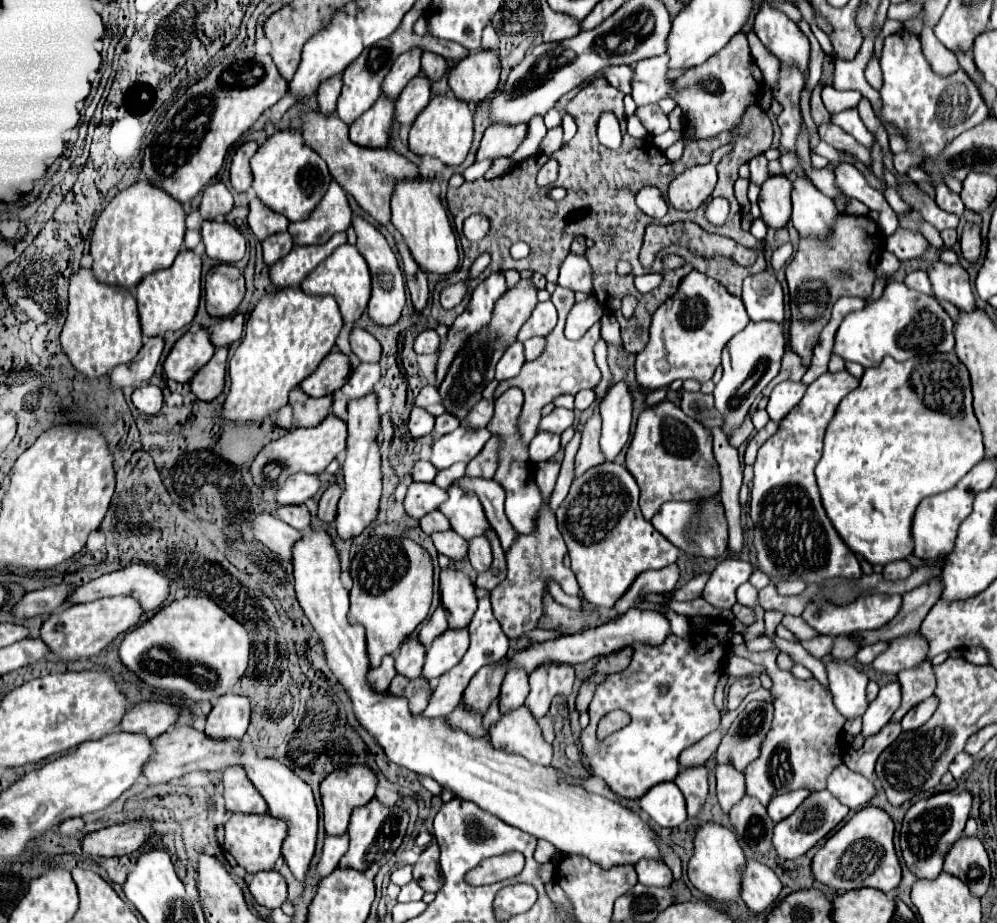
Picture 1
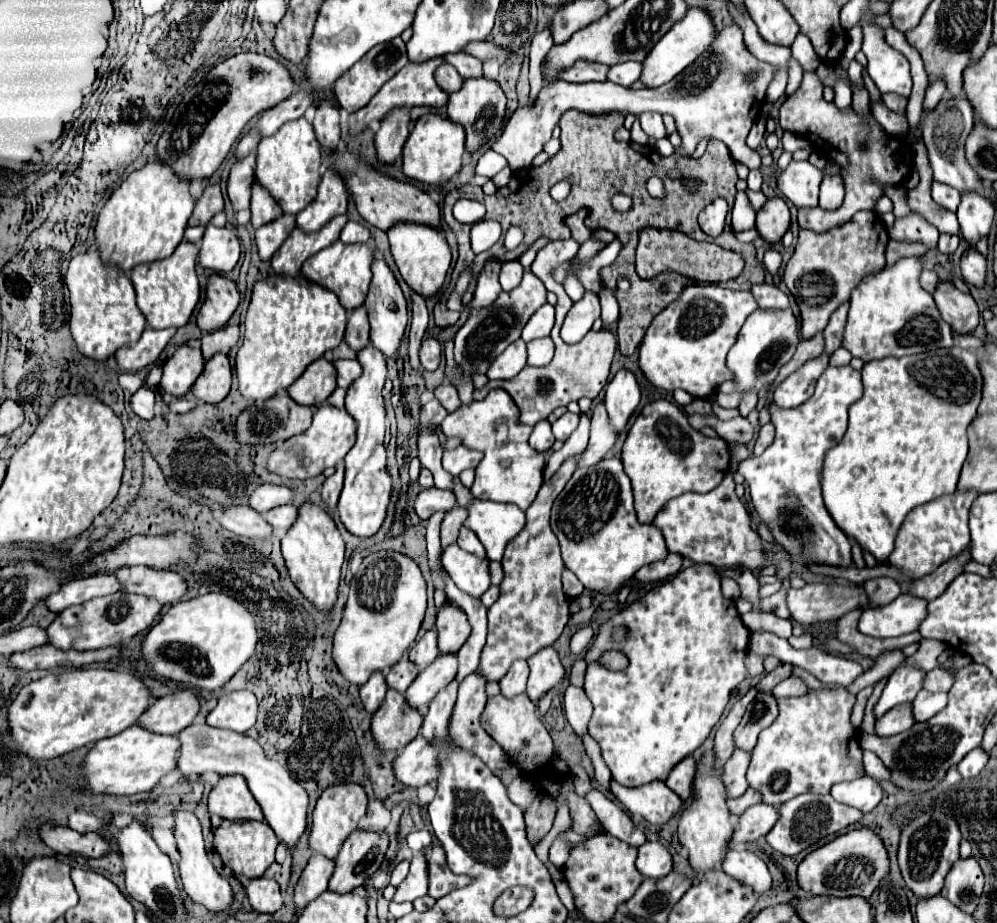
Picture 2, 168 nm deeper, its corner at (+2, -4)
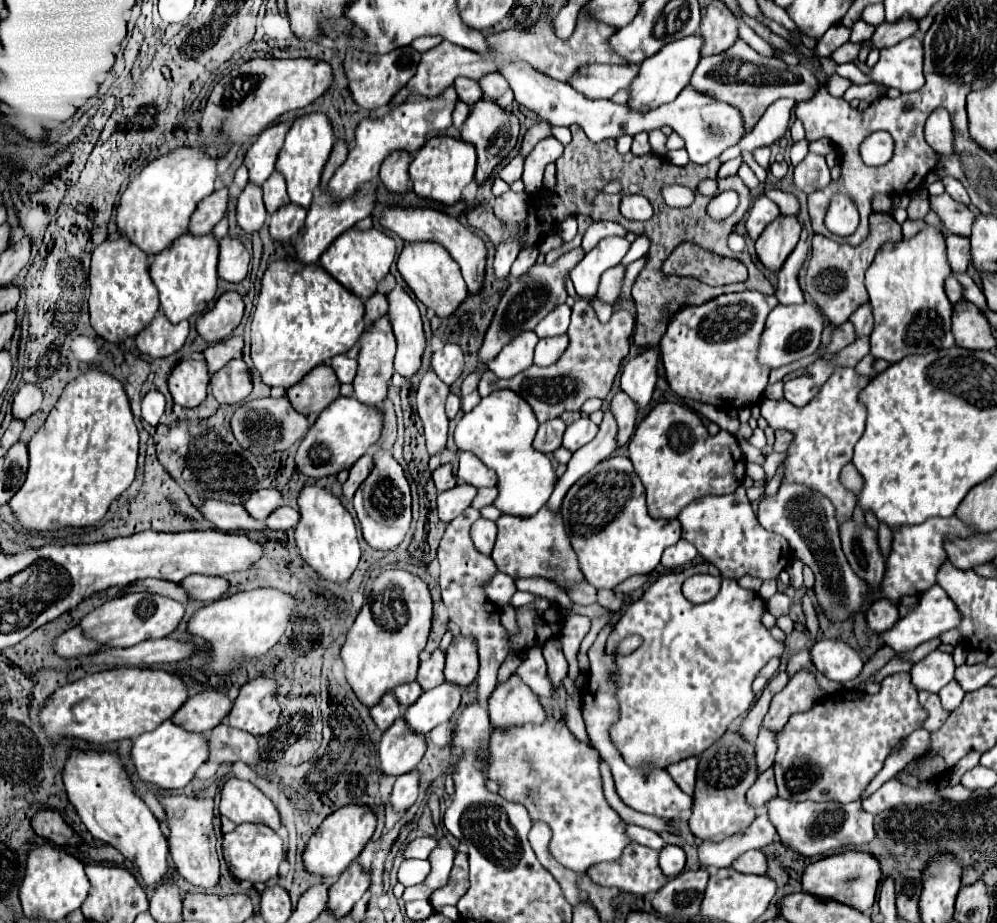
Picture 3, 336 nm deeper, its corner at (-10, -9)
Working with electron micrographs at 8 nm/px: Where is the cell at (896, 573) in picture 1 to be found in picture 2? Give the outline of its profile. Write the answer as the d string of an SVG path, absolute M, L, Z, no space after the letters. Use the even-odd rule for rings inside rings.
M873 578L873 580L867 580L863 586L867 590L871 606L889 604L901 594L901 584L893 578Z

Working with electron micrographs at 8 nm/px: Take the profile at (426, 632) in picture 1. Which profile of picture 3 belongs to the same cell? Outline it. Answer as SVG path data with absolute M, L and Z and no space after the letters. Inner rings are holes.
M439 649L433 651L431 657L419 665L417 683L423 687L423 691L433 689L445 681L443 679L443 667L445 667L445 655Z

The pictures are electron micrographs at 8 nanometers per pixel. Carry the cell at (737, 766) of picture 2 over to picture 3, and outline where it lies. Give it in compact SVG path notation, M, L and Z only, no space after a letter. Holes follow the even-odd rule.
M761 729L759 731L759 737L755 741L759 773L763 773L765 769L769 769L773 765L773 759L775 759L775 753L777 753L775 737L777 737L777 733L771 733L771 729Z

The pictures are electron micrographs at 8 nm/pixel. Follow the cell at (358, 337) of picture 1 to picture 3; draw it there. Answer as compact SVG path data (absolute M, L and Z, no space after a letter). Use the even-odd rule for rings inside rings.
M375 293L365 301L365 323L371 325L375 319L387 313L387 295L385 293Z

